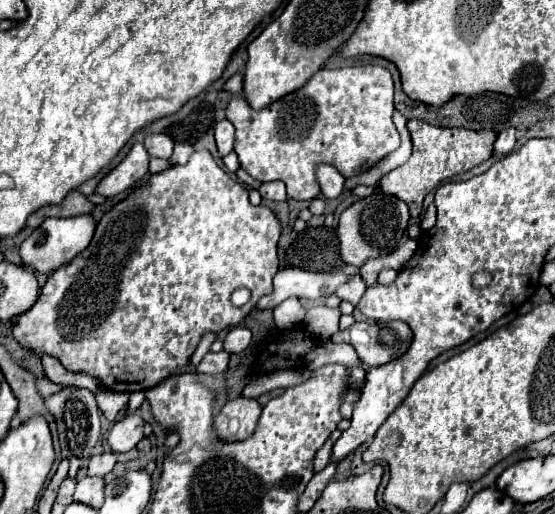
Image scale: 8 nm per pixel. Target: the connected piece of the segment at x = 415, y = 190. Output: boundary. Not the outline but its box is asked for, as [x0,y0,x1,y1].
[378,119,496,219]

